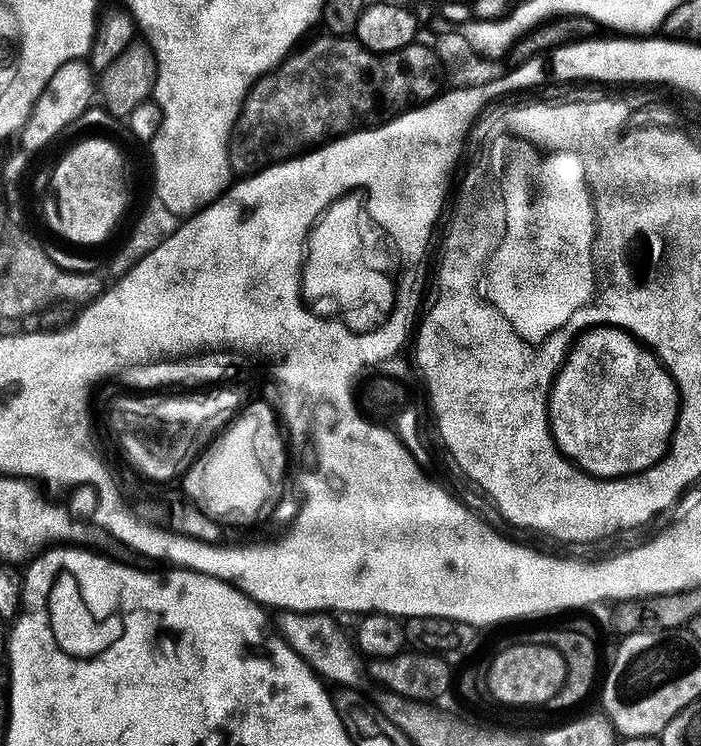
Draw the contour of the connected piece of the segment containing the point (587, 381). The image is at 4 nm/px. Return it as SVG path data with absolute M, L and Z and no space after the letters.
M593 326L581 331L574 343L569 347L568 355L564 357L560 371L556 373L556 380L552 383L552 392L548 396L548 425L552 427L552 436L560 448L563 456L568 457L577 468L589 472L592 476L601 478L615 478L617 476L634 476L637 472L654 466L664 459L668 452L668 445L672 442L672 431L676 428L676 420L680 417L680 392L672 376L664 369L656 353L641 344L635 336L622 328L611 326Z

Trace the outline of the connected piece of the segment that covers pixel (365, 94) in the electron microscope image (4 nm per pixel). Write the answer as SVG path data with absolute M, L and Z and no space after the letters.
M323 34L317 40L312 40L305 46L301 52L295 51L292 55L281 60L278 67L273 68L271 72L261 76L255 84L248 97L244 100L244 107L240 109L240 117L236 120L236 127L232 130L232 137L228 139L228 161L232 167L233 173L237 177L243 178L252 176L262 169L270 167L272 164L281 164L283 160L291 160L292 157L301 155L319 145L327 144L329 140L335 140L337 136L347 136L350 132L359 132L366 128L374 128L378 124L386 124L402 112L407 112L409 108L414 108L422 104L427 104L435 96L439 96L442 91L440 85L440 74L442 67L440 60L431 47L428 48L421 42L407 44L404 48L399 48L393 52L371 52L368 48L363 48L359 40L347 36L334 36Z

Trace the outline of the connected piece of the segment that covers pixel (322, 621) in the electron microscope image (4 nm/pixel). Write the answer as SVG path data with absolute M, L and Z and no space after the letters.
M283 610L277 611L274 616L275 631L290 645L293 650L300 655L312 669L316 671L316 675L323 678L325 681L340 684L336 686L343 686L348 690L356 690L361 686L360 675L363 677L366 672L366 664L362 659L361 653L358 651L355 643L350 639L346 633L340 629L340 624L335 615L326 612L285 612Z

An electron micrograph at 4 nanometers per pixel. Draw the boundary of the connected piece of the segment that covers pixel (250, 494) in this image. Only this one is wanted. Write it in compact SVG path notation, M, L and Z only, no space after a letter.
M261 405L248 408L243 417L237 419L232 432L228 432L224 440L216 440L216 444L212 444L212 452L208 452L208 456L192 468L192 476L188 476L188 492L192 492L192 496L196 496L212 516L224 516L224 520L252 520L264 515L260 506L264 504L268 486L252 448L258 418L270 418L268 409Z

